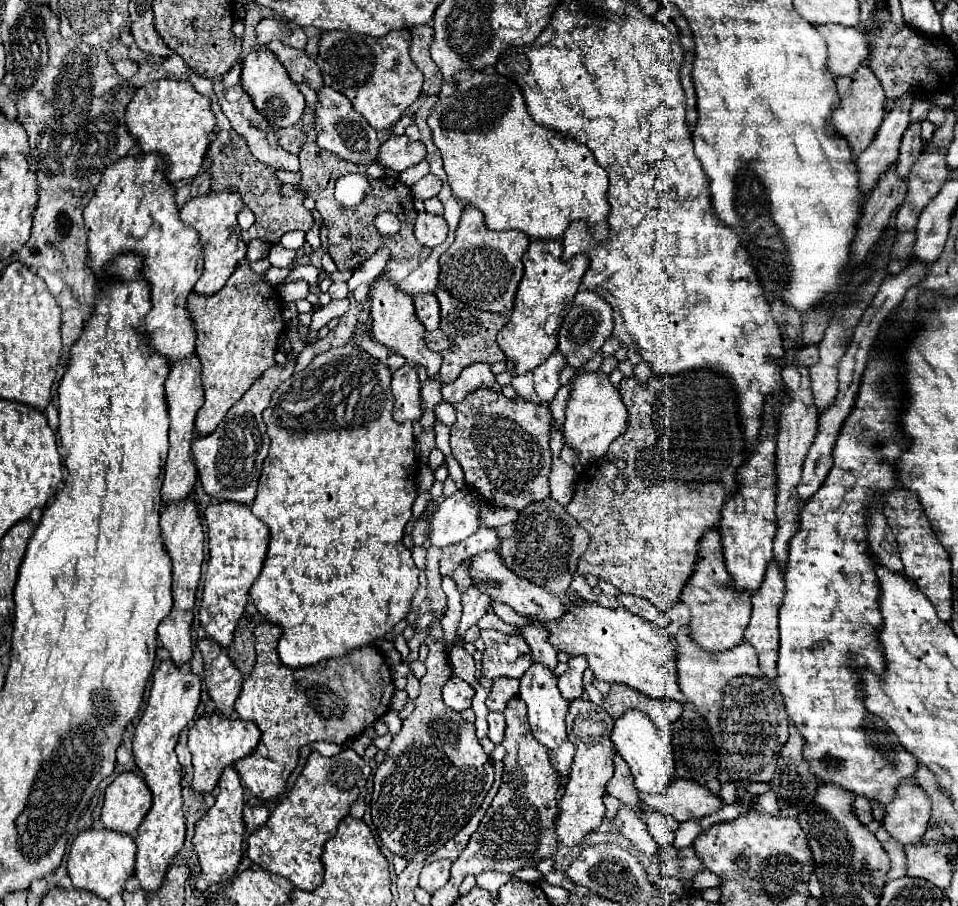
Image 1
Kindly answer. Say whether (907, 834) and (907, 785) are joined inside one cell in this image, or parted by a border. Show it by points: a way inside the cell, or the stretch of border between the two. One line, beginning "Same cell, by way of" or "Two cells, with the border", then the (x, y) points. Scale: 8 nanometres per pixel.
Same cell, by way of (906, 810)

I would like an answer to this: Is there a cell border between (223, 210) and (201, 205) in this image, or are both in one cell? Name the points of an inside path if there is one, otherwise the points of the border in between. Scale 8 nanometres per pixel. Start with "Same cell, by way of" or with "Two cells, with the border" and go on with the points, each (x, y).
Same cell, by way of (212, 206)

